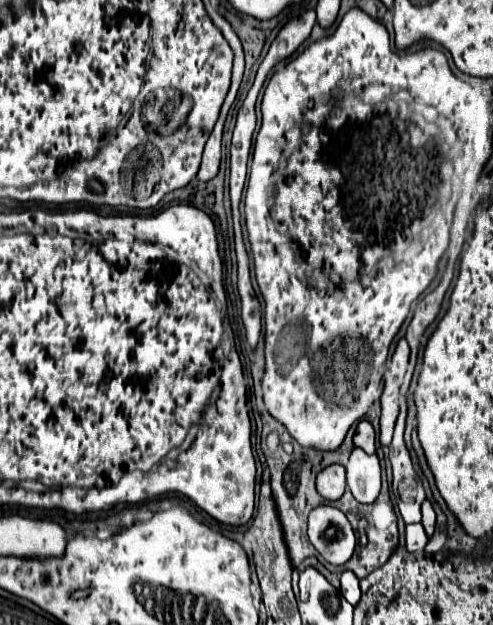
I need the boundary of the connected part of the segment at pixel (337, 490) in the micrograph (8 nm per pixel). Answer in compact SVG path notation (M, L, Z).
M329 465L317 475L317 491L321 497L329 501L341 499L345 493L347 483L345 483L345 467L343 465Z

